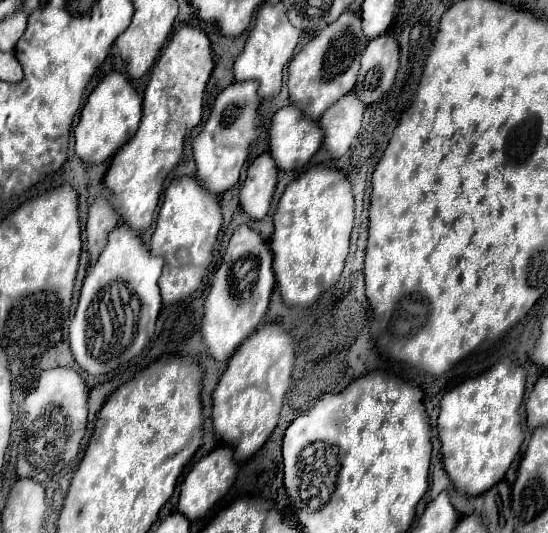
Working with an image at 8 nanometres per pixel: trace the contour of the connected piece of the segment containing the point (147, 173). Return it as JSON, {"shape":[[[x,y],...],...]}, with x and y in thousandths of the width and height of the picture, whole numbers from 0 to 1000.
{"shape":[[[343,43],[318,54],[288,118],[277,126],[263,171],[263,208],[248,253],[208,291],[190,332],[190,347],[208,362],[208,385],[223,400],[223,418],[245,433],[266,433],[281,411],[303,328],[325,310],[339,253],[369,223],[369,186],[380,144],[391,129],[387,84],[372,54]]]}

